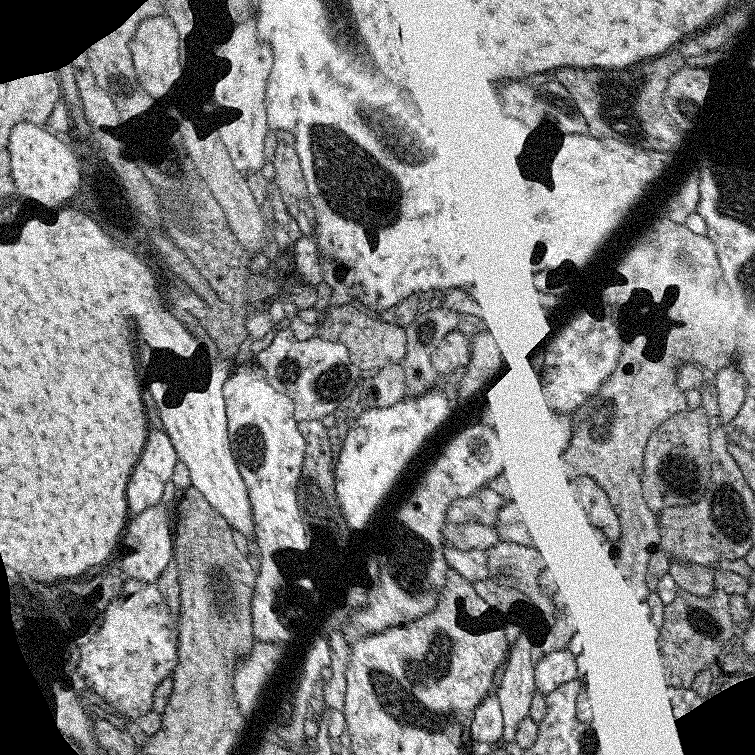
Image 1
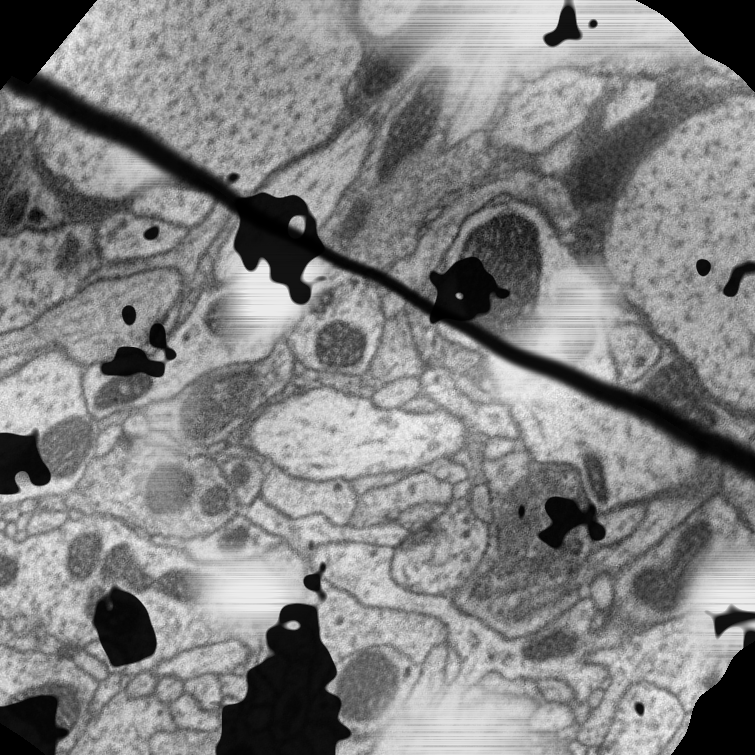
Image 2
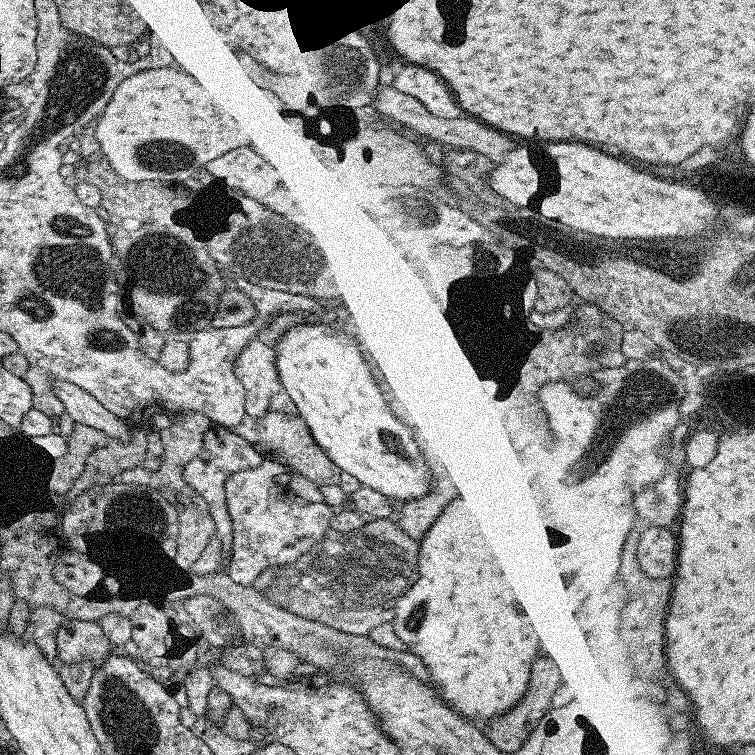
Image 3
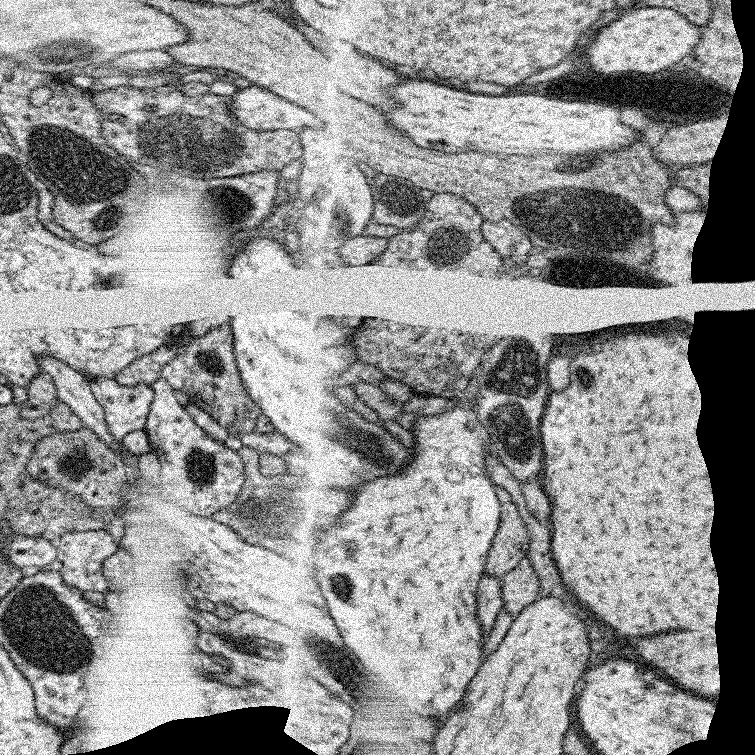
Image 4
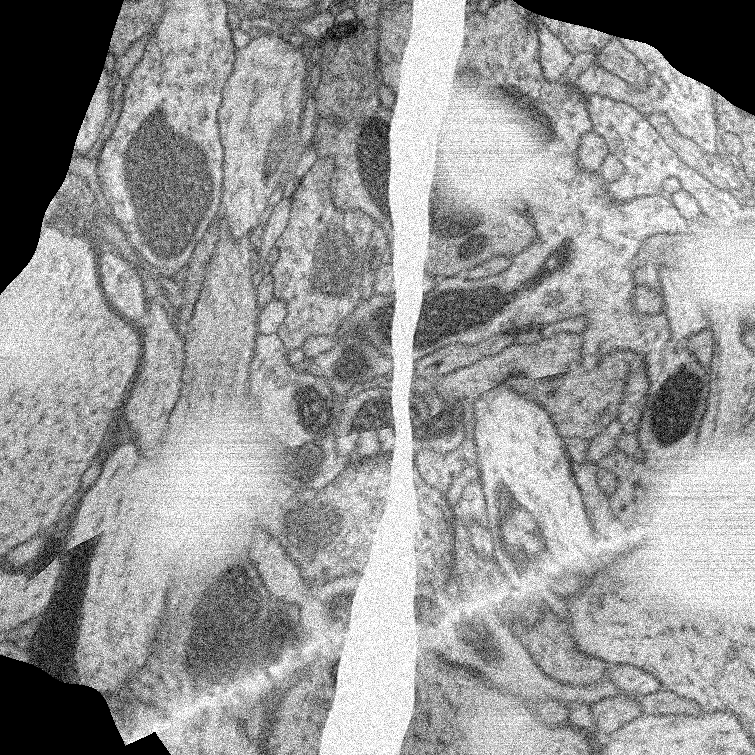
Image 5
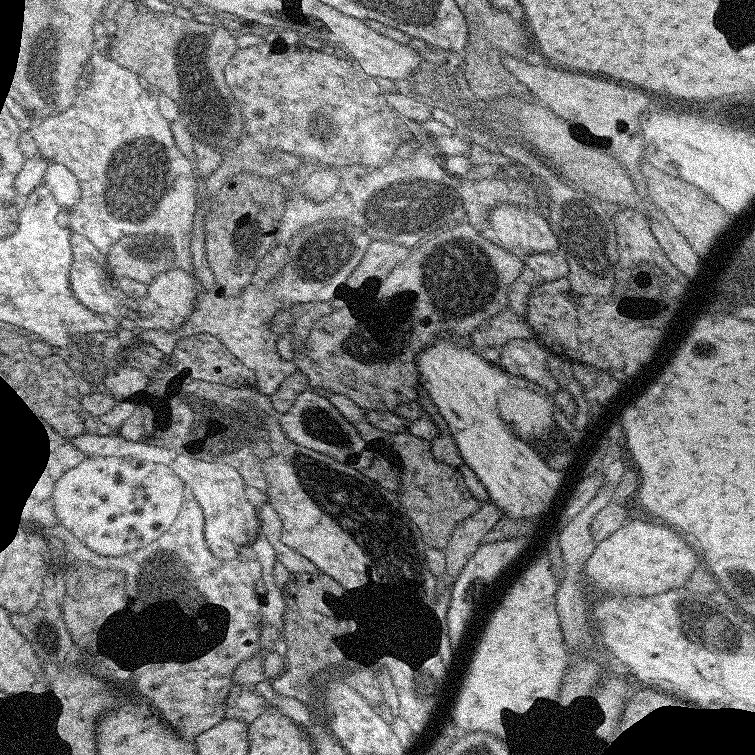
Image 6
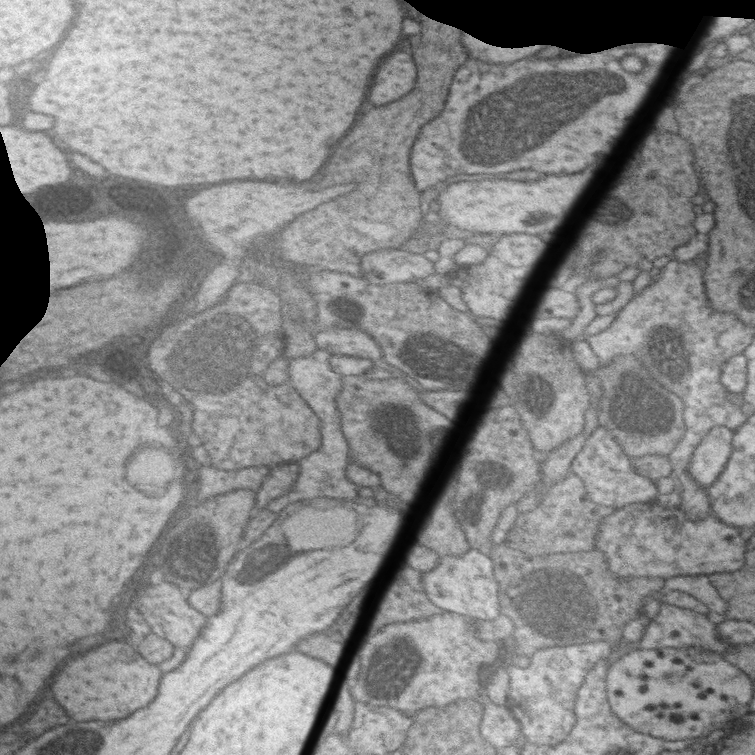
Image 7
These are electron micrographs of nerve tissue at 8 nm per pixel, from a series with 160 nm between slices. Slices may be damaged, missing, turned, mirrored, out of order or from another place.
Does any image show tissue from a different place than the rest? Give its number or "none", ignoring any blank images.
none

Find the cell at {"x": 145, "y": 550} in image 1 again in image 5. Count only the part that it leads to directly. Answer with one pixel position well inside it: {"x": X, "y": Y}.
{"x": 156, "y": 394}

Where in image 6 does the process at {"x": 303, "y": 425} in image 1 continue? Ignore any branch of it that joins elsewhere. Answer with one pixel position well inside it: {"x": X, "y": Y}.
{"x": 297, "y": 96}

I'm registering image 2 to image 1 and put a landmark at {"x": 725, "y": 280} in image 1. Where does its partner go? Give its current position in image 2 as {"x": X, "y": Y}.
{"x": 553, "y": 606}

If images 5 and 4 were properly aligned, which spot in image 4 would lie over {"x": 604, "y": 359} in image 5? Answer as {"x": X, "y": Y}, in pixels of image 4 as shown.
{"x": 168, "y": 410}

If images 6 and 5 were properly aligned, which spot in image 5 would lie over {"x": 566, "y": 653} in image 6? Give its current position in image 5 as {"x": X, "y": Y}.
{"x": 735, "y": 747}

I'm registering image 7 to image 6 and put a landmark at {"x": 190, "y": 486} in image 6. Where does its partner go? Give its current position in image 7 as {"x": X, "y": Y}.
{"x": 596, "y": 672}

